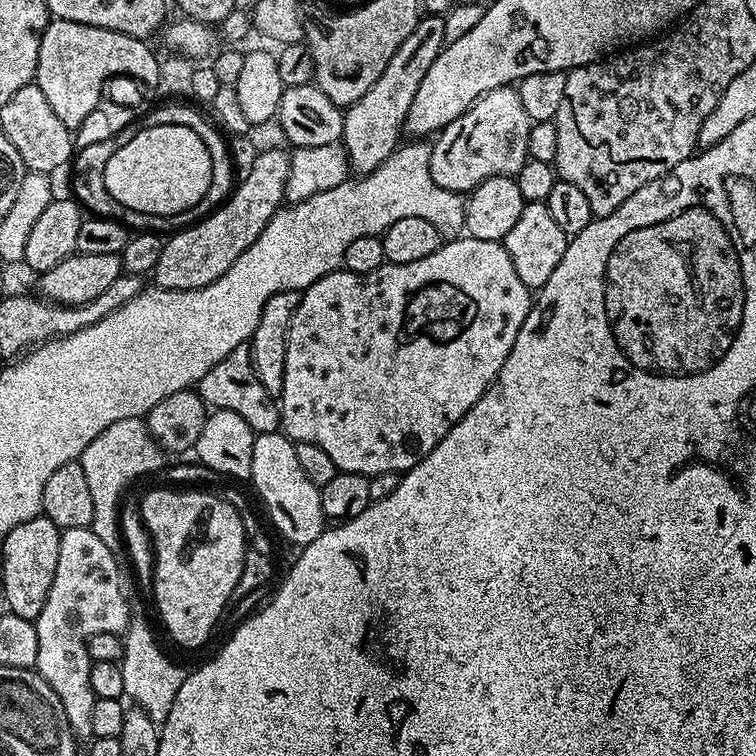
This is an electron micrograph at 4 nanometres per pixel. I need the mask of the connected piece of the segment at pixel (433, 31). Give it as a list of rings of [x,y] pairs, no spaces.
[[[421,15],[418,26],[414,26],[410,38],[406,38],[402,46],[398,46],[394,58],[390,58],[386,70],[382,70],[378,82],[374,82],[374,86],[370,86],[370,90],[366,90],[366,94],[362,94],[358,102],[348,105],[344,114],[342,143],[348,155],[349,169],[353,173],[372,172],[396,151],[402,140],[410,102],[414,102],[414,94],[418,91],[422,78],[426,78],[426,70],[430,70],[434,58],[438,58],[443,50],[445,34],[443,15]]]

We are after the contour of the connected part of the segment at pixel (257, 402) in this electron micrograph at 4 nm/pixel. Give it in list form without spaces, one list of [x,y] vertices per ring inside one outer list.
[[[239,344],[218,362],[218,366],[210,366],[206,374],[201,378],[198,391],[209,409],[234,410],[246,418],[252,431],[259,434],[262,432],[274,432],[280,428],[280,405],[262,386],[258,375],[254,374],[254,367],[251,366],[251,350],[248,344]]]

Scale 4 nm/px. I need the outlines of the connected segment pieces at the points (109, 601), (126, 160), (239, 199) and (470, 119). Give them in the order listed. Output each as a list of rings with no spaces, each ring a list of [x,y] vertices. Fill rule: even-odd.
[[[91,528],[63,529],[58,542],[58,570],[54,570],[54,582],[50,586],[46,606],[42,606],[42,614],[38,614],[34,621],[38,634],[38,658],[35,669],[42,674],[42,678],[46,678],[46,682],[50,682],[54,694],[62,698],[66,722],[70,722],[70,730],[80,742],[87,741],[92,736],[90,713],[97,700],[94,690],[90,690],[93,660],[87,653],[85,641],[94,634],[123,633],[128,625],[130,604],[129,601],[124,601],[125,589],[120,583],[122,565],[116,559],[117,553],[112,552],[110,546],[104,545]]]
[[[152,128],[152,132],[140,132],[108,164],[108,188],[124,204],[144,208],[144,212],[176,212],[176,208],[188,208],[204,192],[204,184],[208,184],[208,152],[204,152],[204,144],[188,128]]]
[[[272,148],[269,152],[261,151],[254,162],[254,170],[250,170],[250,175],[235,185],[237,188],[229,196],[227,193],[219,208],[209,212],[203,220],[173,231],[164,240],[162,255],[158,257],[154,269],[155,287],[166,290],[194,290],[222,278],[222,274],[226,274],[226,270],[230,270],[230,266],[234,266],[234,262],[238,262],[240,255],[252,245],[254,238],[258,238],[258,234],[266,230],[266,222],[270,222],[270,218],[274,218],[276,211],[285,203],[288,157],[289,153],[280,148]]]
[[[509,86],[490,90],[482,98],[478,98],[466,109],[461,116],[454,118],[435,137],[430,154],[430,178],[442,186],[442,190],[467,194],[482,182],[486,182],[492,176],[515,177],[518,170],[530,158],[528,155],[528,139],[533,121],[528,119],[526,110],[522,110],[522,102],[518,98],[515,87]]]

